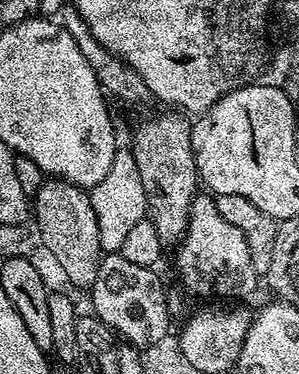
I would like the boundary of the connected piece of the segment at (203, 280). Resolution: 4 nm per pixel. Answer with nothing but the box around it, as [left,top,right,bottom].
[175,200,258,297]

